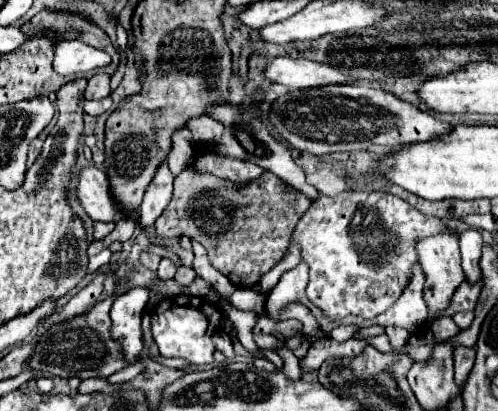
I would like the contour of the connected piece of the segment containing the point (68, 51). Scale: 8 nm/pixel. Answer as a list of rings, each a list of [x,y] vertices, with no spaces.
[[[64,40],[56,46],[54,54],[54,70],[62,76],[78,74],[78,72],[90,72],[94,68],[102,68],[110,62],[110,56],[102,50],[96,50],[88,44],[82,44],[78,40]]]

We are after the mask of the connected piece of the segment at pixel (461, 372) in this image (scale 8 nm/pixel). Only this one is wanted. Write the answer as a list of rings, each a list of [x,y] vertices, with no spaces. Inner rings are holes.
[[[458,346],[454,350],[454,368],[456,368],[456,382],[458,386],[464,384],[464,380],[468,378],[470,370],[474,366],[474,348],[464,348]]]

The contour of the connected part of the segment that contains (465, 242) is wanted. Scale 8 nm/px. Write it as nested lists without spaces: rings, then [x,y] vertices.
[[[474,228],[460,232],[460,252],[462,252],[462,268],[468,282],[476,282],[480,278],[480,250],[482,250],[482,234]]]

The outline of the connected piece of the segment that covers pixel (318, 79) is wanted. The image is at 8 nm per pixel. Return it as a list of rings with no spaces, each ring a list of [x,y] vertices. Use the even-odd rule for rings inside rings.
[[[272,58],[264,68],[264,78],[270,82],[284,84],[288,88],[310,88],[310,86],[326,86],[326,84],[348,84],[354,82],[352,76],[346,76],[334,70],[328,64],[312,62],[306,58]]]

